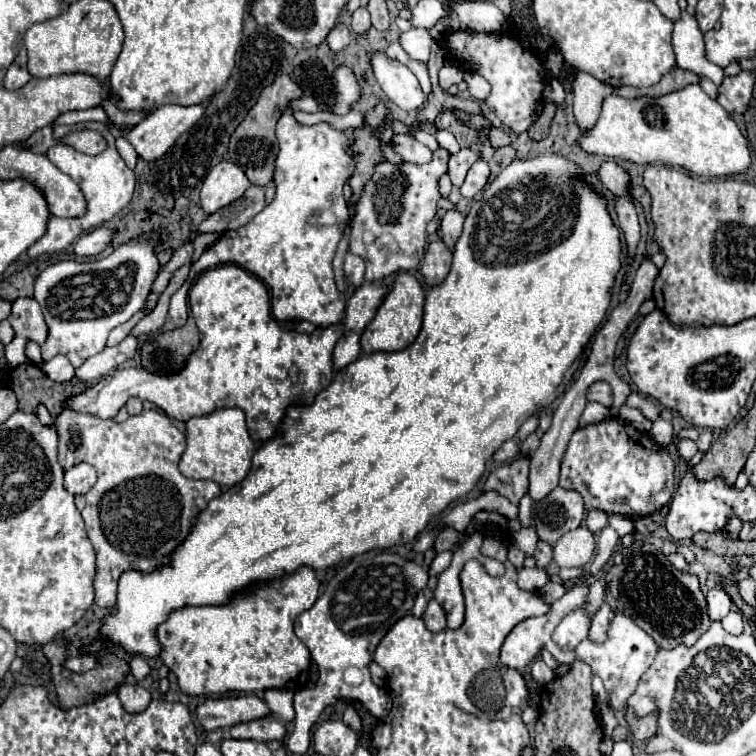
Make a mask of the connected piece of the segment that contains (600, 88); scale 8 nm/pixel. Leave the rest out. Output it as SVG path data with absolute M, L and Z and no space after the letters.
M577 73L573 81L573 113L583 133L597 123L597 117L601 113L601 101L611 93L613 87L605 85L603 81L587 73Z

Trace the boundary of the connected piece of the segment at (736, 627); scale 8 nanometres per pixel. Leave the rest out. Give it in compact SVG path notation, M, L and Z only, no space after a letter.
M729 611L729 615L723 617L721 623L731 635L741 635L743 633L743 613L741 611Z

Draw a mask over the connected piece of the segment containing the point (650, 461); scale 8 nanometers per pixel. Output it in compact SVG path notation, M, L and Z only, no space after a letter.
M611 417L587 425L571 435L565 459L561 463L561 487L573 487L583 495L585 509L603 509L627 517L645 517L665 507L675 489L673 461L665 447L659 447L649 435L639 433L627 421Z

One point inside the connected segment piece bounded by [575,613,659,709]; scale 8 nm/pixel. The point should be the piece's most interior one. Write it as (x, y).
(620, 661)

